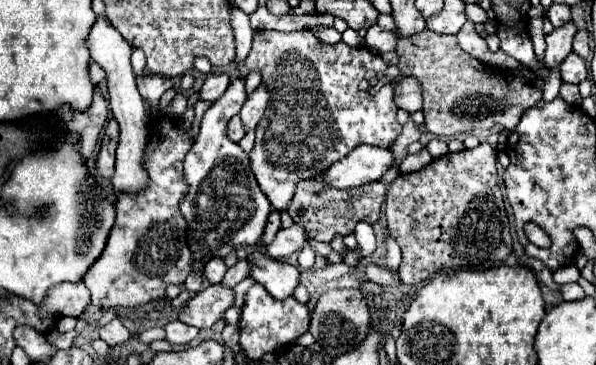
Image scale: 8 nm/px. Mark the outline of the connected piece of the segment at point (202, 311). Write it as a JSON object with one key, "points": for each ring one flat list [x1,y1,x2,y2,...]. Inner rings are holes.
{"points":[[213,284,197,292,181,310,179,320,195,328,211,328,229,306,233,306,235,292,225,284]]}

